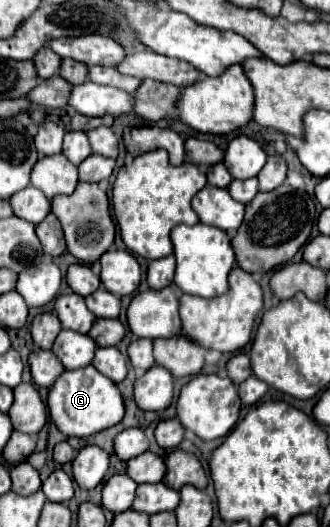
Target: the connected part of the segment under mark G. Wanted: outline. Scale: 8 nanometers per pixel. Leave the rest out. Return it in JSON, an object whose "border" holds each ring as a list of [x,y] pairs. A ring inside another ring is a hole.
{"border":[[[95,366],[65,370],[59,376],[59,380],[55,380],[55,384],[51,386],[47,406],[49,406],[49,416],[57,424],[57,428],[65,436],[79,436],[79,438],[87,438],[91,434],[115,426],[117,422],[121,422],[125,414],[119,388],[107,376],[99,374]]]}

